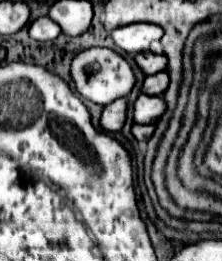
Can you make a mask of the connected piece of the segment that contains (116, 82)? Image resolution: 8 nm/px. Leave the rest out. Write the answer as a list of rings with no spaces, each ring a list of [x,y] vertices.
[[[92,47],[86,51],[80,51],[70,65],[70,77],[74,81],[74,89],[80,97],[94,101],[98,105],[110,105],[112,101],[126,97],[134,85],[134,73],[130,63],[120,57],[112,49],[102,49],[102,47]]]

